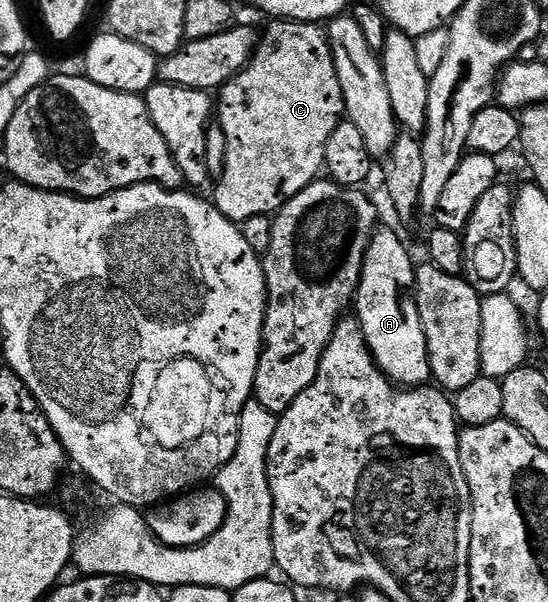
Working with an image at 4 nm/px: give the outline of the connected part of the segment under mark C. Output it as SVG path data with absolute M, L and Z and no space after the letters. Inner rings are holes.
M270 20L260 34L253 58L246 63L243 71L239 71L227 84L221 86L219 96L221 96L221 101L219 97L215 105L215 117L221 123L223 134L226 136L226 163L219 184L216 186L218 189L211 194L211 200L227 220L238 223L252 217L269 217L276 214L277 210L282 209L290 199L299 195L299 191L303 191L312 181L318 180L322 176L325 167L327 139L331 139L331 131L335 131L335 127L339 127L339 123L345 117L343 87L339 87L339 79L329 46L328 32L320 24L311 21Z

